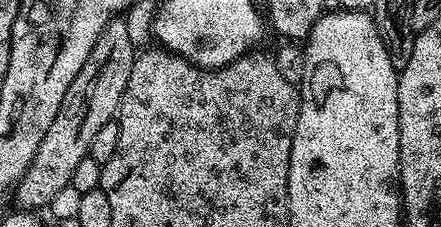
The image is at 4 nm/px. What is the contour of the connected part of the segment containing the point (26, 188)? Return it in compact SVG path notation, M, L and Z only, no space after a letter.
M115 17L105 25L91 54L81 67L80 74L69 84L68 92L60 103L56 117L52 119L48 134L44 135L37 148L34 162L29 165L28 172L16 187L21 208L28 211L47 208L53 196L70 185L77 164L82 158L89 156L93 136L104 127L104 123L117 116L135 56L136 46L128 34L126 21Z

